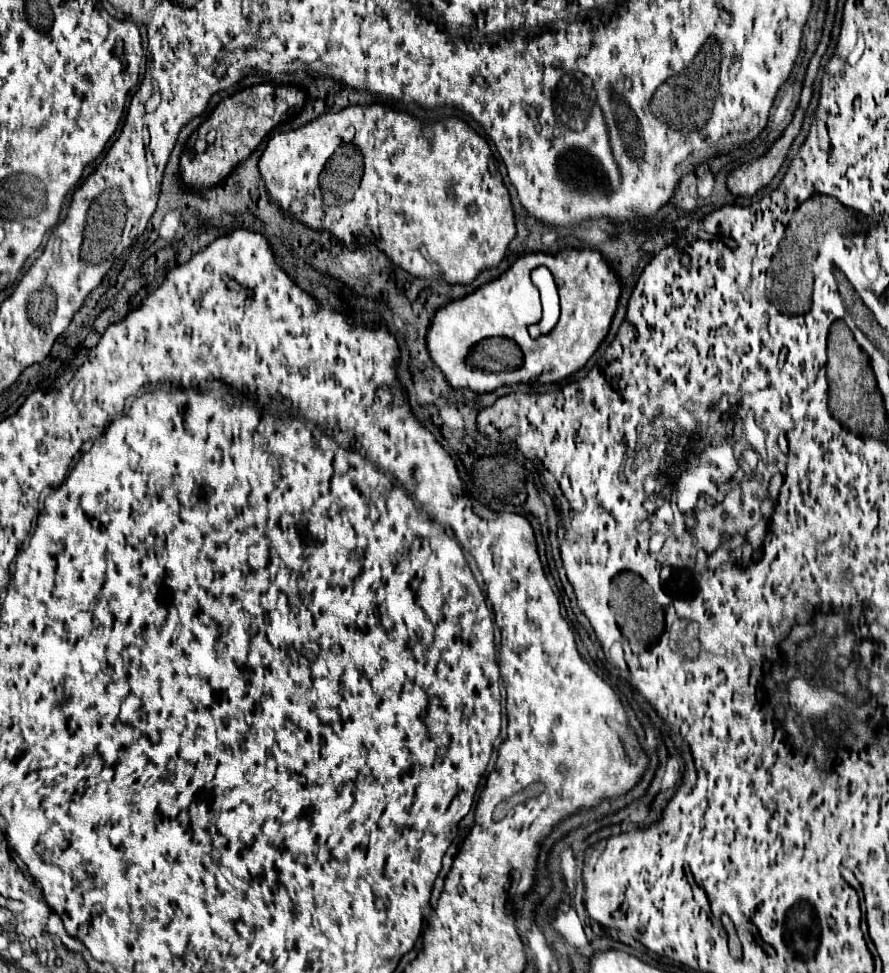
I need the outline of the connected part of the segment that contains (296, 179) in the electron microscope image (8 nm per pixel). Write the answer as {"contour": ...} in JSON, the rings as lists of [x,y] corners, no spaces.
{"contour":[[[373,104],[373,106],[349,106],[341,112],[333,114],[323,114],[309,124],[305,124],[299,130],[291,130],[285,134],[275,134],[261,160],[259,160],[259,174],[261,180],[265,182],[267,188],[267,198],[271,204],[275,204],[285,216],[301,222],[305,228],[315,230],[315,232],[329,232],[333,238],[337,238],[341,244],[347,248],[353,248],[357,238],[365,236],[371,232],[375,238],[379,238],[379,250],[399,268],[407,270],[409,274],[417,278],[429,278],[429,280],[445,280],[445,282],[459,282],[459,284],[471,284],[475,276],[485,270],[485,268],[495,268],[509,246],[509,242],[515,238],[515,218],[513,218],[513,208],[511,208],[511,198],[507,188],[503,186],[501,174],[497,170],[497,160],[489,148],[489,144],[475,132],[471,130],[465,122],[457,118],[441,120],[436,122],[425,122],[409,114]]]}

